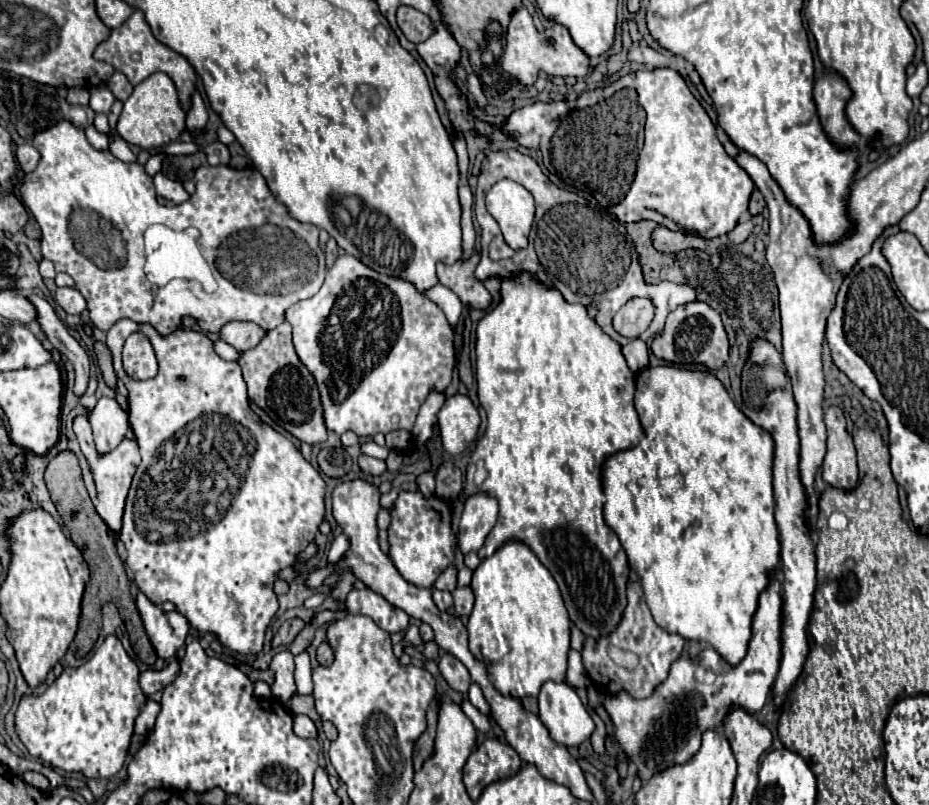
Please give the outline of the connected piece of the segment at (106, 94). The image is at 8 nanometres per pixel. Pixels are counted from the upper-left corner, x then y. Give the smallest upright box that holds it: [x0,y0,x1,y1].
[89,86,115,112]

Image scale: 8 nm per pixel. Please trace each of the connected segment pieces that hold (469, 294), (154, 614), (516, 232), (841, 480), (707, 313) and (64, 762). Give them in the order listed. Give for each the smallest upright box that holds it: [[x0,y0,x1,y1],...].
[[437,254,493,310],[137,592,187,660],[487,180,535,247],[821,406,859,490],[651,302,729,370],[15,636,145,778]]

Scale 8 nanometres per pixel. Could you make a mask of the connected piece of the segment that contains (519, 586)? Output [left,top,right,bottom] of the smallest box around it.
[469,542,571,698]

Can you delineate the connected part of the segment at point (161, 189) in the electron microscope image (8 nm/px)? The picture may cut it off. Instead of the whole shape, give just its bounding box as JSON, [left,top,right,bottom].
[153,172,189,204]

